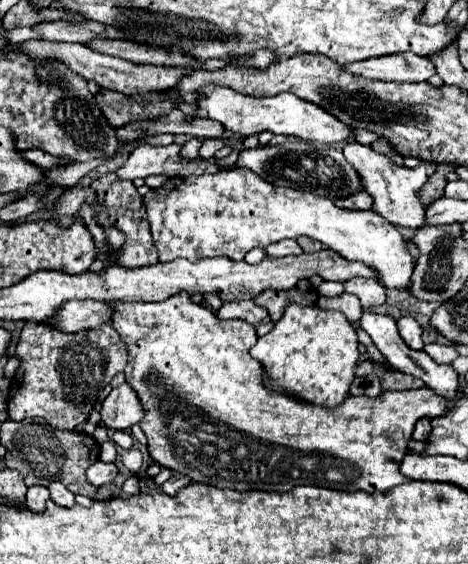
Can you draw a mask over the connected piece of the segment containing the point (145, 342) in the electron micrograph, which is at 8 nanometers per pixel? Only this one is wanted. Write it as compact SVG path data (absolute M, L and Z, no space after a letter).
M176 294L168 300L162 302L134 302L134 304L126 304L126 302L112 302L114 308L114 316L112 316L112 326L116 328L116 332L120 334L122 342L128 348L128 364L124 368L124 376L126 376L126 384L130 384L134 388L134 392L138 394L142 406L144 406L144 418L140 420L140 428L148 438L148 452L150 456L164 468L170 468L174 472L180 472L184 476L188 476L194 482L200 484L212 484L216 488L230 488L236 492L248 492L248 490L270 490L270 492L288 492L298 484L308 484L308 486L324 486L324 488L332 488L332 490L346 490L346 492L354 492L356 488L364 490L364 492L374 492L374 490L384 490L388 488L388 484L402 484L406 482L406 478L400 474L398 464L402 462L404 454L408 452L408 442L412 438L412 430L416 420L428 416L442 416L444 408L446 408L446 400L436 396L432 390L428 388L418 388L418 390L402 390L402 392L382 392L376 398L370 396L348 396L340 406L328 408L328 406L318 406L318 404L310 404L298 398L292 398L280 390L272 390L266 380L266 372L262 368L262 364L258 360L254 360L250 356L250 348L258 342L256 336L256 328L244 320L220 320L210 308L198 306L190 300L188 294Z

